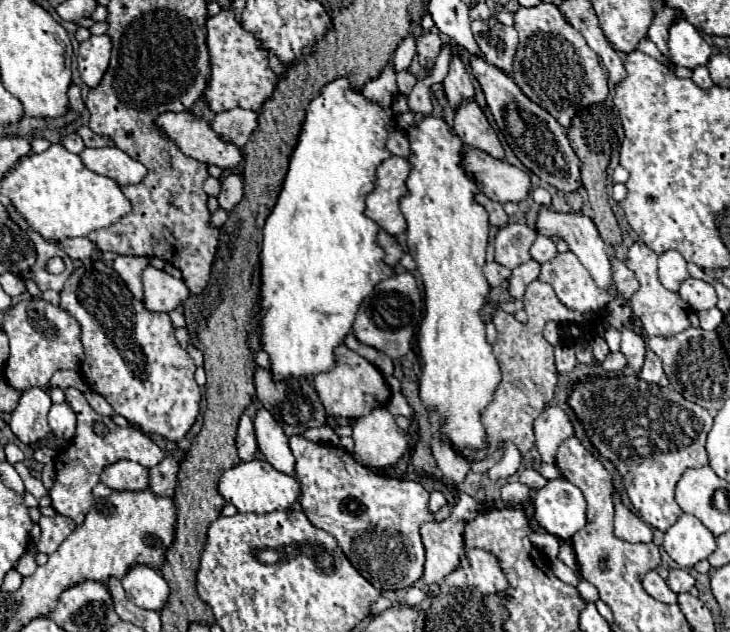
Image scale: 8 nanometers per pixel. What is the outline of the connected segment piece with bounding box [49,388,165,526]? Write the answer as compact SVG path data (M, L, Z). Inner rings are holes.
M65 388L65 404L71 406L71 410L77 416L77 430L67 448L56 457L55 482L53 488L49 490L49 498L51 506L61 516L71 518L79 526L85 520L87 512L91 510L93 504L91 490L99 484L105 466L119 460L133 460L145 468L153 468L165 458L165 452L143 432L137 432L133 428L121 428L109 416L97 414L85 400L83 392L79 392L77 388Z

